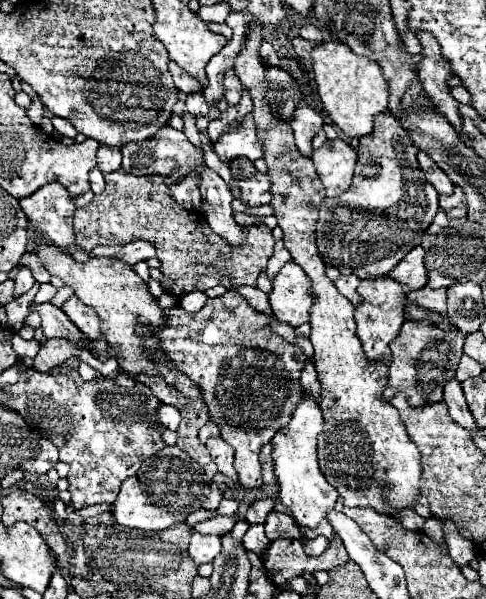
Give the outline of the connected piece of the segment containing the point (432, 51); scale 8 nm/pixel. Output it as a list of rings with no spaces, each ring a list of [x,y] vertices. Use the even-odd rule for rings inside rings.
[[[415,32],[419,44],[423,46],[421,62],[417,64],[417,74],[423,86],[423,92],[433,102],[439,114],[443,114],[457,134],[461,134],[461,116],[457,110],[457,100],[451,96],[451,90],[447,86],[449,76],[449,64],[441,62],[441,46],[429,32]]]

